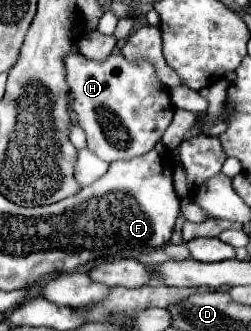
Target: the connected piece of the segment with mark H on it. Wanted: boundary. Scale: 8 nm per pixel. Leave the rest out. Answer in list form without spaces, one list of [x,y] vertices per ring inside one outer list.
[[[115,51],[103,63],[73,53],[65,59],[65,67],[67,67],[67,83],[71,87],[71,107],[79,117],[79,125],[87,133],[87,147],[103,161],[113,163],[149,153],[161,139],[163,131],[171,125],[175,109],[171,105],[167,87],[157,79],[151,63],[145,61],[131,63],[119,51]]]

